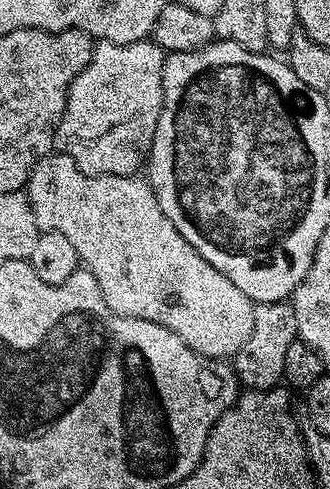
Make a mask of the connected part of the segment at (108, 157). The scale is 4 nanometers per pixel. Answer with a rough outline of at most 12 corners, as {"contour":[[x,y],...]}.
{"contour":[[153,41],[93,44],[54,145],[134,175],[162,112]]}

